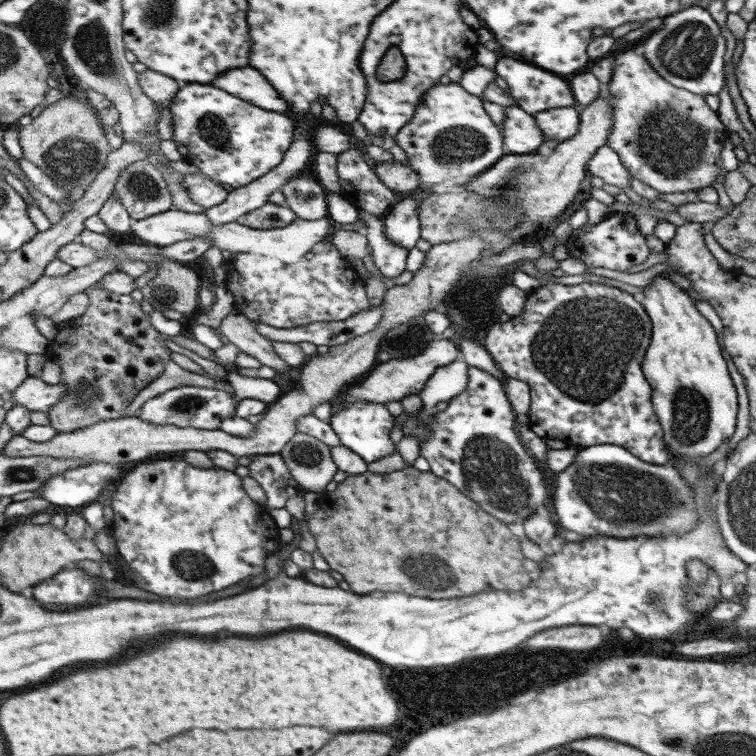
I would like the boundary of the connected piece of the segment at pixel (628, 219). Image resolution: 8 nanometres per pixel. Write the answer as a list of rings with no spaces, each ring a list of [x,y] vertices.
[[[608,214],[595,225],[587,223],[579,229],[579,235],[566,241],[568,256],[581,260],[586,267],[607,268],[623,272],[631,266],[641,264],[649,256],[644,236],[638,231],[632,214]]]

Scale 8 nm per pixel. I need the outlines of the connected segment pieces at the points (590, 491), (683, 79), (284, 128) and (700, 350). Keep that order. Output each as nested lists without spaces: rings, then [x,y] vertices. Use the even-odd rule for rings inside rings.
[[[605,443],[578,448],[574,456],[574,462],[555,476],[555,488],[550,494],[553,512],[561,528],[582,537],[599,534],[611,538],[629,538],[641,534],[647,538],[657,538],[657,532],[661,536],[685,536],[693,530],[697,520],[693,493],[673,466],[647,464],[637,460],[624,448]]]
[[[695,5],[663,17],[661,28],[646,34],[640,42],[647,64],[669,84],[703,97],[721,92],[725,39],[706,9]]]
[[[182,84],[171,97],[167,109],[171,115],[172,141],[182,160],[193,164],[205,177],[234,189],[253,182],[275,168],[282,162],[284,152],[292,141],[295,120],[289,120],[279,112],[255,108],[219,88],[213,88],[211,84]]]
[[[660,274],[643,287],[642,307],[652,324],[650,343],[641,364],[651,386],[655,416],[663,428],[663,442],[673,454],[705,456],[735,431],[737,395],[729,378],[717,335],[697,310],[693,298]]]

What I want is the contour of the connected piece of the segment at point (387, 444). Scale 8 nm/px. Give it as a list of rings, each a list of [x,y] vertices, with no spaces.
[[[355,401],[355,404],[345,404],[345,408],[332,414],[327,422],[330,424],[332,432],[338,436],[340,443],[365,463],[375,462],[375,460],[395,451],[396,445],[390,439],[395,420],[383,404],[373,404],[369,401]]]

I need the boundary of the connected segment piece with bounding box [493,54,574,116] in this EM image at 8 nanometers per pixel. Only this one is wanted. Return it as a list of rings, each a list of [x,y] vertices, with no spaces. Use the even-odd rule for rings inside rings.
[[[511,54],[505,58],[500,58],[495,64],[493,71],[494,78],[501,82],[514,98],[515,104],[527,114],[535,114],[542,110],[551,108],[561,108],[571,106],[574,102],[569,85],[560,76],[552,72],[535,67],[529,62],[519,58],[511,60]]]

